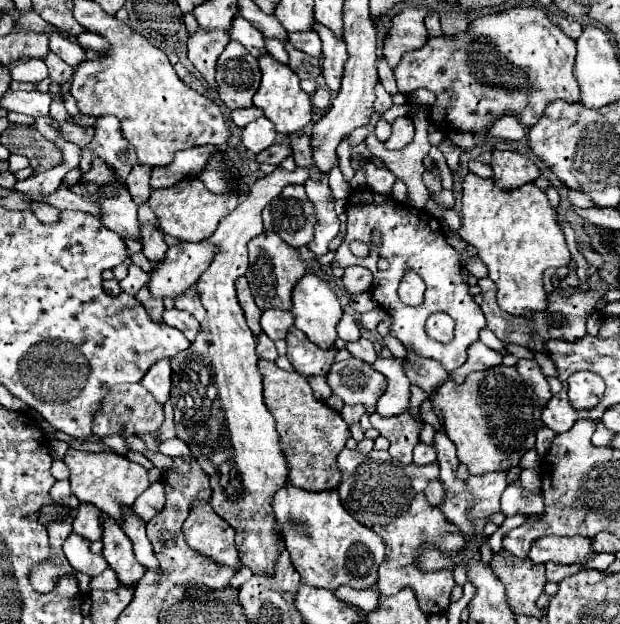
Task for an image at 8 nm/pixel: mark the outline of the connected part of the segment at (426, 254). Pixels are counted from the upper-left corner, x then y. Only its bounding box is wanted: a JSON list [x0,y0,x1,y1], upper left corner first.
[332,188,486,372]

